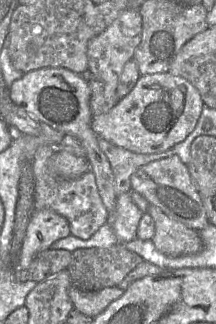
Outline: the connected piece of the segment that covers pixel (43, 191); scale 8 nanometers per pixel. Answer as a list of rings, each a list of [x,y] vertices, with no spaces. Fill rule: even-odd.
[[[43,145],[35,151],[33,157],[34,210],[44,208],[53,210],[67,219],[71,235],[80,239],[88,239],[109,221],[109,213],[102,202],[95,176],[91,170],[75,179],[56,177],[49,172],[48,160],[55,148],[57,147]]]

